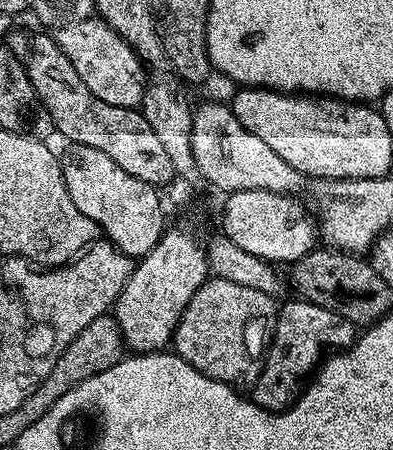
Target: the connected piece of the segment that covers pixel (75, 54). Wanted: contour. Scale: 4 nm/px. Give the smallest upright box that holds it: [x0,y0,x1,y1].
[55,17,147,108]

